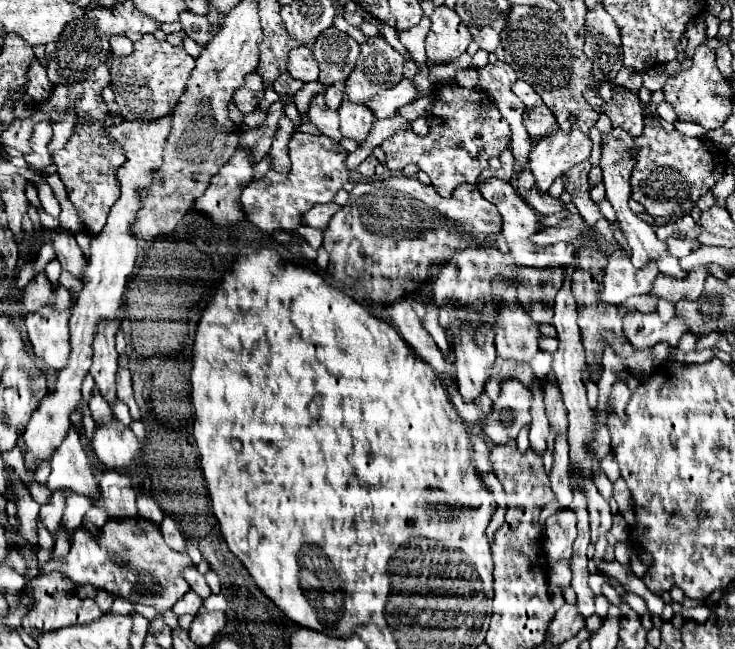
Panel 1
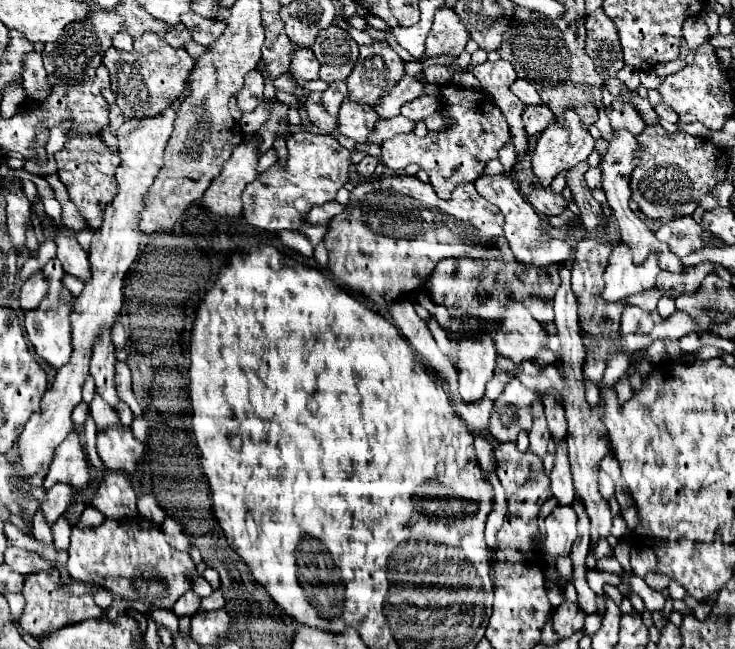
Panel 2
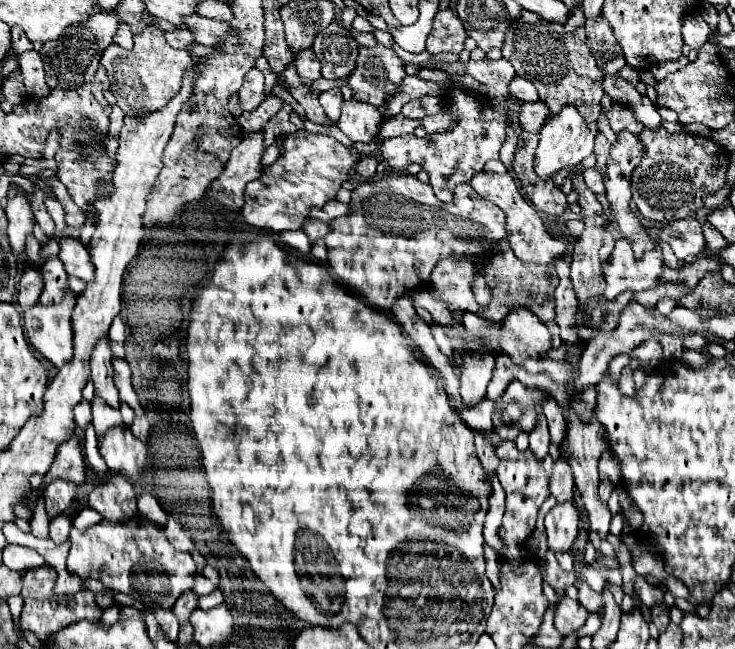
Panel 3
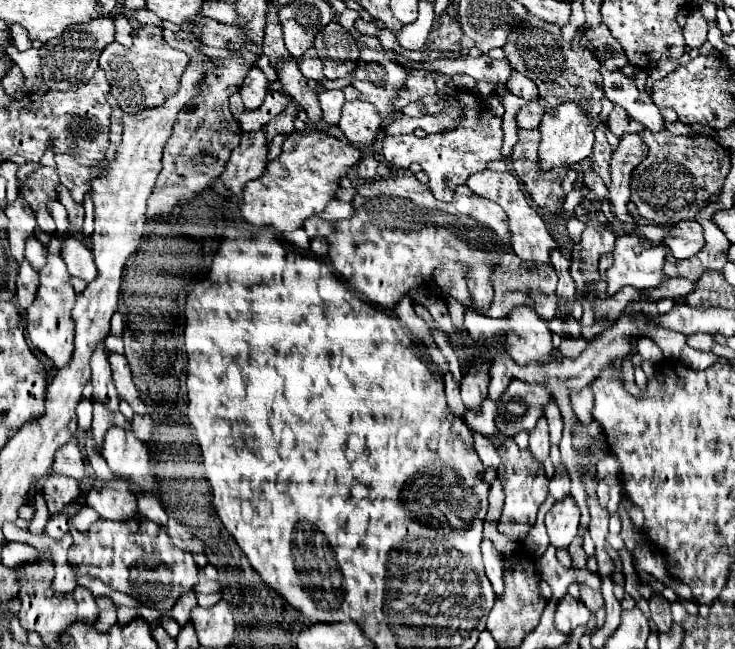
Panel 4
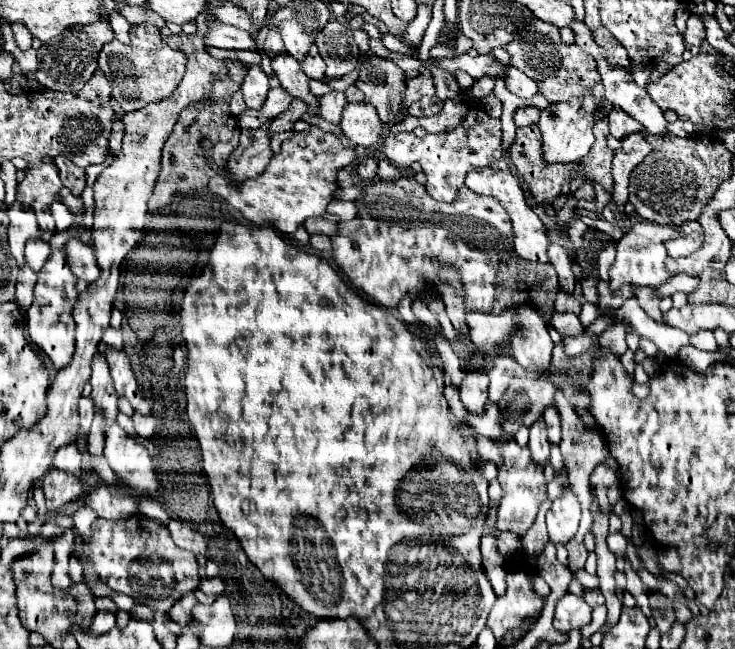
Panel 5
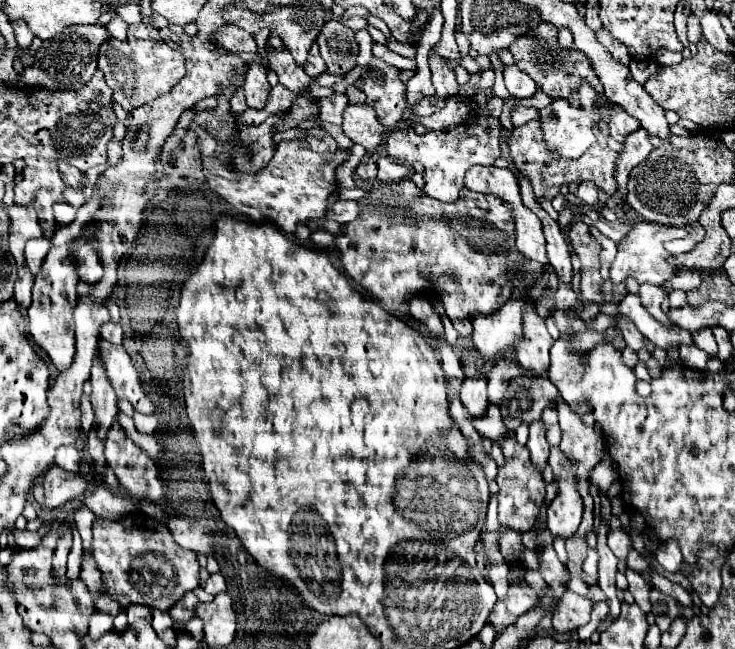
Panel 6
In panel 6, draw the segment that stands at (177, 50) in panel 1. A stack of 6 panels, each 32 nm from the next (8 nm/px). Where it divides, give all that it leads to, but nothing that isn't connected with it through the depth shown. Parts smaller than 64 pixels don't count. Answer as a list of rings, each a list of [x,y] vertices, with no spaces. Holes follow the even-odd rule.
[[[132,24],[128,26],[128,40],[120,42],[116,38],[110,38],[102,42],[100,56],[98,56],[98,68],[104,72],[106,84],[114,90],[114,100],[128,112],[132,112],[138,106],[144,106],[152,102],[158,94],[164,94],[184,76],[184,58],[168,48],[154,26],[146,24]]]

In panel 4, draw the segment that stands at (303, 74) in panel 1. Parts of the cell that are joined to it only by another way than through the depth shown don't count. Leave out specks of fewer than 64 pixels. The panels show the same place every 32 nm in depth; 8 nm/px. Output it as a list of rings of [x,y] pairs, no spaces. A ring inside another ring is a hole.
[[[310,48],[304,54],[304,60],[298,60],[298,64],[300,64],[300,72],[304,72],[304,76],[308,76],[308,80],[322,80],[324,78],[324,72],[322,72],[324,64],[318,58],[314,48]]]

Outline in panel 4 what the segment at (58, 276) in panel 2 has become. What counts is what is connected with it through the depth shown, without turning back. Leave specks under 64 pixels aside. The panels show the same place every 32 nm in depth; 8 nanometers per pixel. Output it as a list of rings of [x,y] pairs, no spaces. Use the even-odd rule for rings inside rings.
[[[50,254],[46,266],[40,270],[40,286],[36,290],[34,304],[26,310],[26,330],[32,344],[44,352],[56,368],[64,368],[72,360],[74,352],[74,324],[72,324],[72,304],[76,302],[76,292],[72,288],[72,276],[60,254]]]

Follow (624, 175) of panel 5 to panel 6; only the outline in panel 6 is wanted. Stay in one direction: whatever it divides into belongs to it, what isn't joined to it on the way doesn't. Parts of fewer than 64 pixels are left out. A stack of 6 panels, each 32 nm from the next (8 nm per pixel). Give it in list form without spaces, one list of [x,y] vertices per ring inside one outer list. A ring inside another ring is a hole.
[[[642,126],[630,134],[630,142],[624,142],[624,150],[620,152],[620,156],[616,160],[616,182],[618,182],[620,196],[624,196],[624,192],[626,192],[626,182],[628,182],[630,170],[636,164],[644,162],[652,150],[654,148],[650,146],[650,134]]]

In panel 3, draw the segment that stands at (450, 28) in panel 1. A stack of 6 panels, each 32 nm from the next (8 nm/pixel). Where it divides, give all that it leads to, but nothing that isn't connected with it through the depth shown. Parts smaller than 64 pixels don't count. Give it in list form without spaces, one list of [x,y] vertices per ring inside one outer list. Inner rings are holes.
[[[448,8],[448,10],[442,10],[436,14],[434,30],[430,32],[430,36],[426,40],[426,50],[430,54],[462,52],[464,38],[466,38],[466,32],[464,32],[460,18]]]

